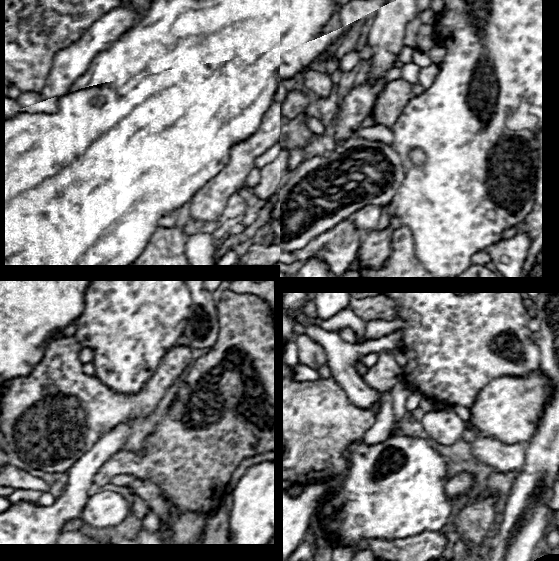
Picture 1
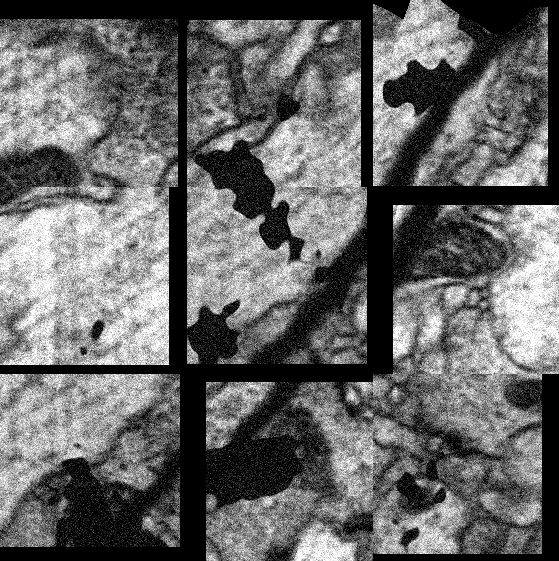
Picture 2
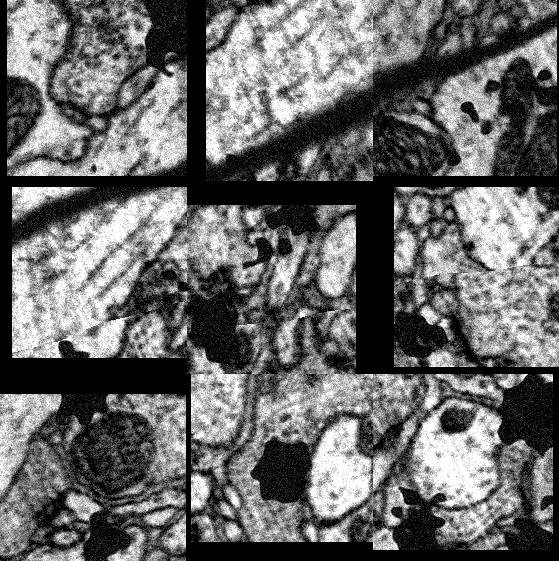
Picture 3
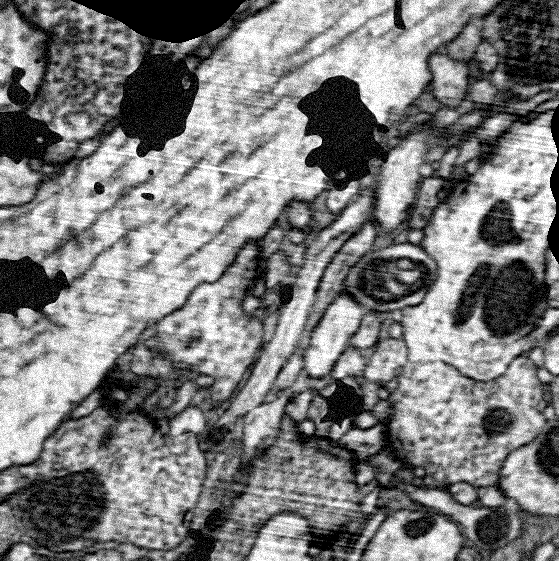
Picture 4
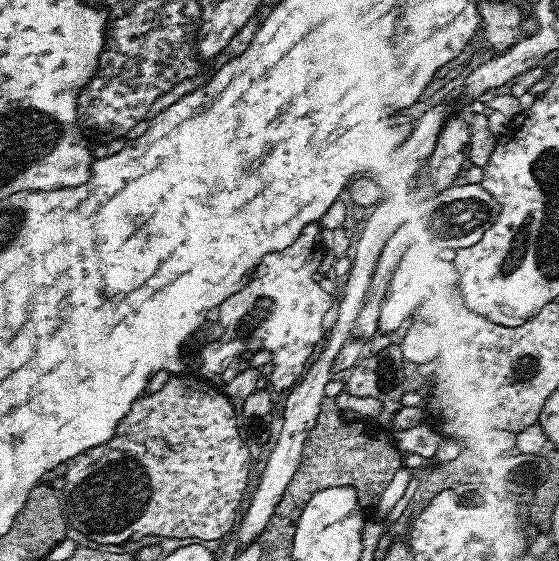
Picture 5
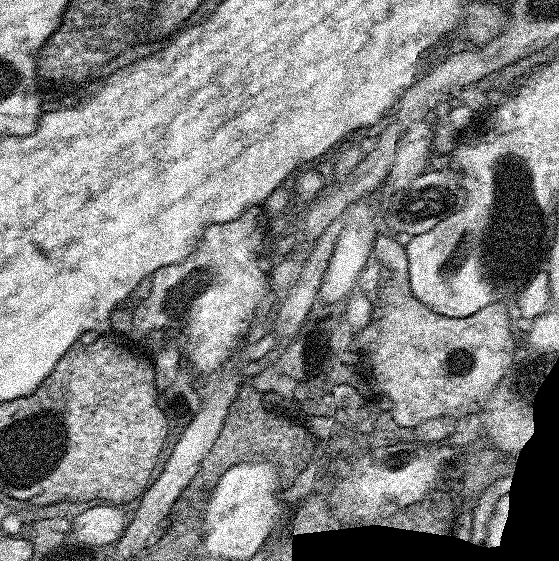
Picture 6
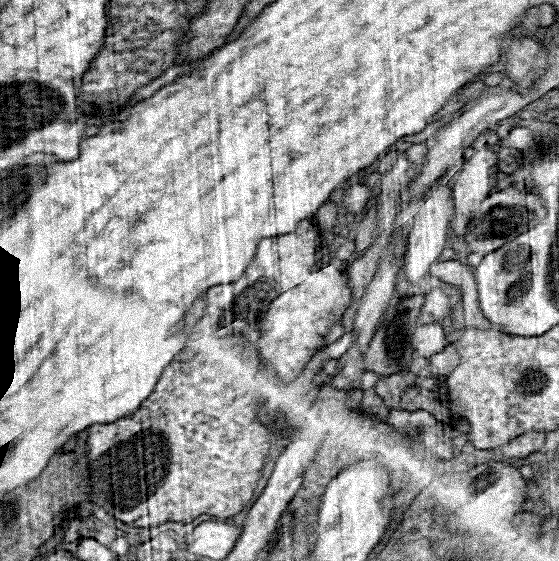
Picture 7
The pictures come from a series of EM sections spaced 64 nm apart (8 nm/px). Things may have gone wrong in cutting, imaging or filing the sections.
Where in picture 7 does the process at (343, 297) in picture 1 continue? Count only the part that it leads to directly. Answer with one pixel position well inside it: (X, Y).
(432, 220)

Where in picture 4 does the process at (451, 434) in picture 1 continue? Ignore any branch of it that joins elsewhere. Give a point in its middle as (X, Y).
(466, 494)

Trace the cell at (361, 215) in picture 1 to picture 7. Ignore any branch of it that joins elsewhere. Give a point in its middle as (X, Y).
(437, 307)

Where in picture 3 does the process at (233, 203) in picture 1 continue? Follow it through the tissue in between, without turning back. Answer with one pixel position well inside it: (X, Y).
(251, 215)

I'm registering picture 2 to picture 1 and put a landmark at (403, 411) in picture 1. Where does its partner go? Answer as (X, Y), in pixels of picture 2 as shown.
(425, 452)

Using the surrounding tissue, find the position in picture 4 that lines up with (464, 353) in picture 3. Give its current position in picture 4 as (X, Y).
(396, 461)

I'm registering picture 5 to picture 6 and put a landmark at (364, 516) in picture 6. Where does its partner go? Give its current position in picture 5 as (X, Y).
(453, 557)

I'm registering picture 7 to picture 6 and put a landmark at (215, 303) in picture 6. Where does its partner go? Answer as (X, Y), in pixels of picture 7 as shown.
(292, 303)

